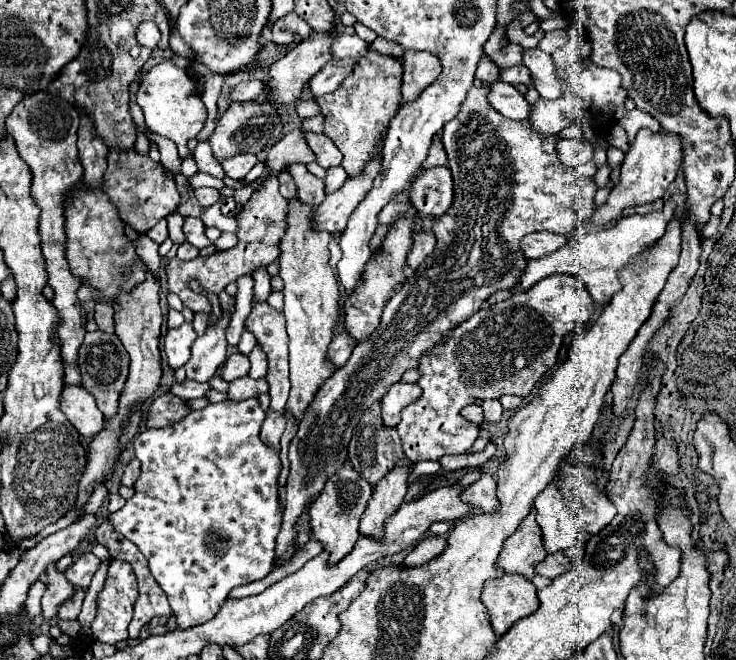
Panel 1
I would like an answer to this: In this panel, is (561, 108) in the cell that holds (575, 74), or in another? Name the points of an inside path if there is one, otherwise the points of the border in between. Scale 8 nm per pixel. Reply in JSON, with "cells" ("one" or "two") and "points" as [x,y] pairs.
{"cells":"one","points":[[564,106]]}

